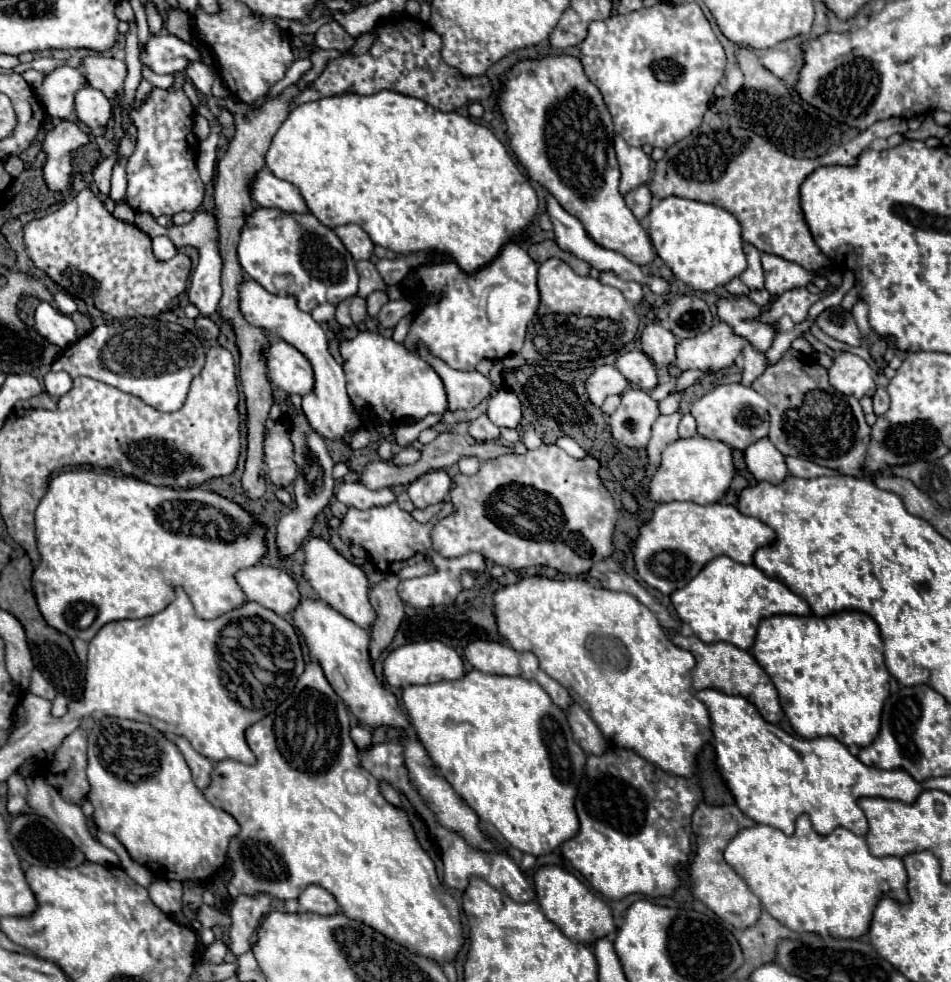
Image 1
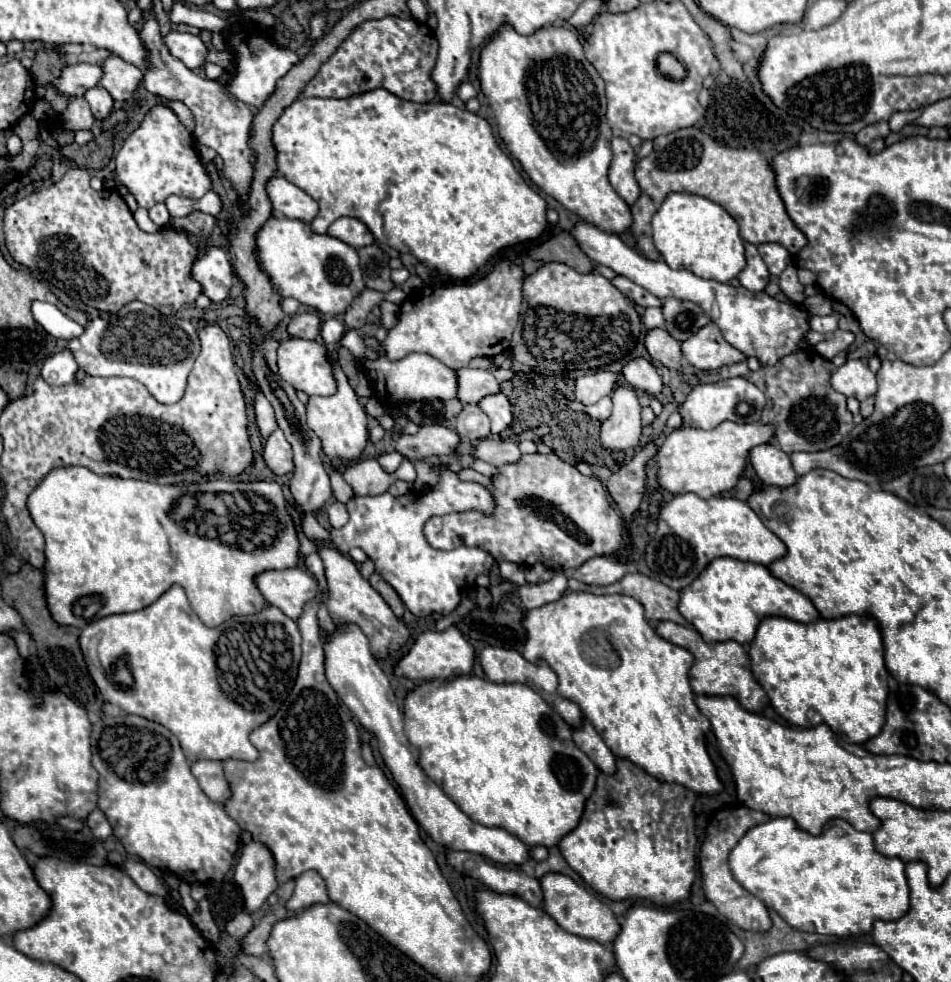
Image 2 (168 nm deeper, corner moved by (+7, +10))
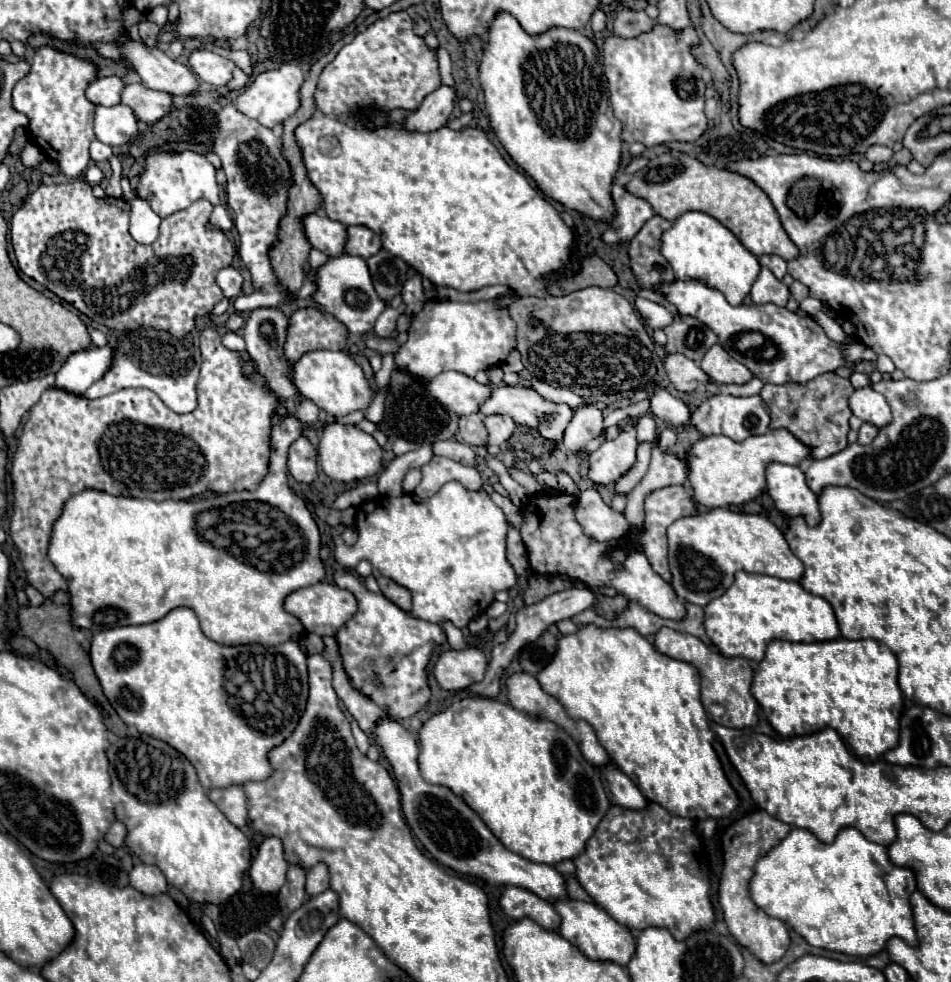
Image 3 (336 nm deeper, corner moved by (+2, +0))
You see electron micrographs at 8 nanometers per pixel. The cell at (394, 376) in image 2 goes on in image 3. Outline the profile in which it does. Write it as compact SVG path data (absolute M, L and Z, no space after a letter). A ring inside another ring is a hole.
M441 372L427 382L427 394L449 410L463 414L473 414L481 406L481 400L489 396L489 386L477 384L473 378L461 372Z

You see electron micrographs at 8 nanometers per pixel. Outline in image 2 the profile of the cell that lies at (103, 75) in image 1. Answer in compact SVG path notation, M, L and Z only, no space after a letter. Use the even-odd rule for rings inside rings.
M110 56L102 66L102 70L104 76L100 80L100 86L104 86L118 102L132 100L136 88L142 84L144 78L144 72L140 68L124 62L118 56Z

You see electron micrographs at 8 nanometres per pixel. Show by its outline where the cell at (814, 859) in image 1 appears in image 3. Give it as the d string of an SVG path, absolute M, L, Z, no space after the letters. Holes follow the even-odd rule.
M793 828L789 832L787 838L783 838L777 846L773 846L769 850L769 854L761 856L753 868L753 878L749 880L749 894L751 894L751 900L763 910L767 912L769 916L785 922L787 926L791 926L799 936L803 936L811 946L819 946L819 948L827 948L827 950L835 950L835 952L843 952L843 954L849 954L849 956L871 956L871 954L877 954L885 948L885 942L893 936L897 938L903 938L907 944L911 946L917 946L917 934L915 934L915 922L913 922L913 912L911 912L911 904L909 904L909 896L917 890L917 884L915 884L915 876L909 868L901 868L901 866L893 866L889 862L889 856L887 856L887 848L881 846L881 844L875 844L875 842L869 842L861 832L857 832L857 828L843 828L835 838L833 844L823 844L819 842L809 830L801 830L801 828Z

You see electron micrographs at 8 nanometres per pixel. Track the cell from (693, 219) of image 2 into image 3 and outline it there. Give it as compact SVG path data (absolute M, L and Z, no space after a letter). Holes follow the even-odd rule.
M685 212L661 236L661 254L671 264L675 278L699 280L723 292L729 304L741 304L749 294L761 266L757 258L739 242L739 238L725 228L717 218L705 212Z

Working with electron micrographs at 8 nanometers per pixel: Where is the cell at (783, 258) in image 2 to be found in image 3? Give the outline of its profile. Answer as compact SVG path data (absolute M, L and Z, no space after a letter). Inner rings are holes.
M759 256L759 264L767 266L779 280L783 280L783 276L787 274L787 262L781 256Z

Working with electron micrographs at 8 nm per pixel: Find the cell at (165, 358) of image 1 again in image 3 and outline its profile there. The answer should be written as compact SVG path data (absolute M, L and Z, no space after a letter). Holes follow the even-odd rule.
M141 326L137 330L119 334L111 348L113 362L109 370L83 394L85 398L101 398L121 388L149 388L163 400L167 408L171 408L177 414L187 414L195 410L195 384L201 368L201 352L193 342L185 338L175 338L165 330Z

